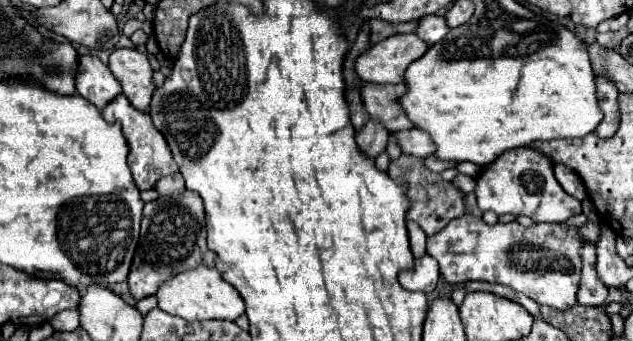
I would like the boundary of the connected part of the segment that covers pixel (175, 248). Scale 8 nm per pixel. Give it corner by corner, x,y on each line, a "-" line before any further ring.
185,191
177,197
159,197
157,201
145,203
139,247
135,251
133,265
127,277
129,293
139,301
149,295
155,295
161,283
181,271
193,269
197,265
213,267
215,253
207,249
205,237
205,215
201,197
197,197
197,193

